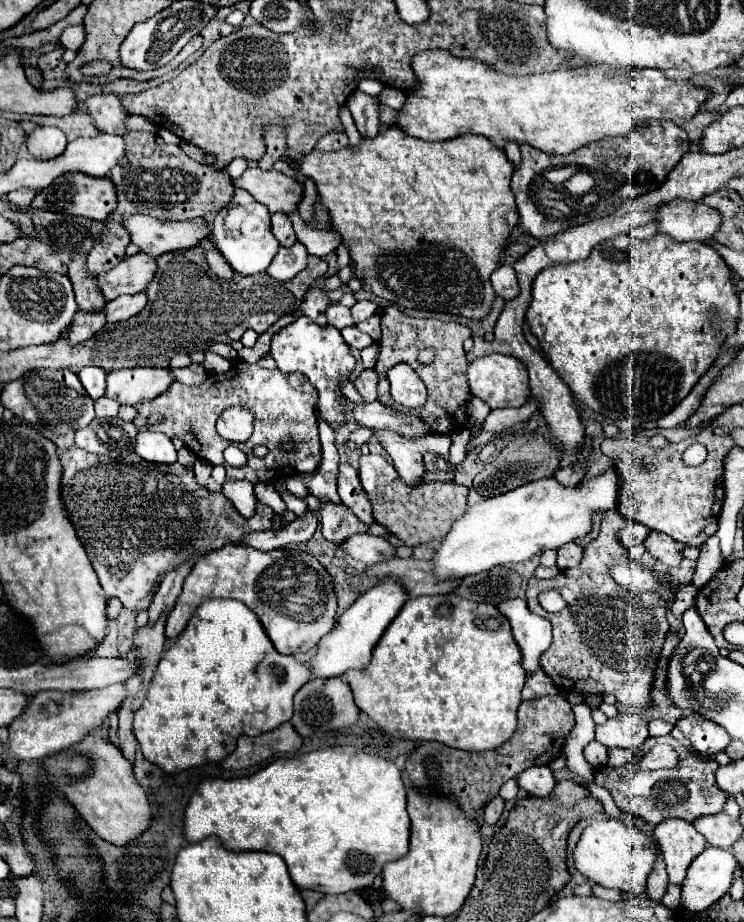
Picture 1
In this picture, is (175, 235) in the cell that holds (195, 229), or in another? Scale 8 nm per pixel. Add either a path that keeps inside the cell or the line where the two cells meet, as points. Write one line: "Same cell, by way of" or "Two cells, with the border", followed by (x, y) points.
Same cell, by way of (185, 233)

